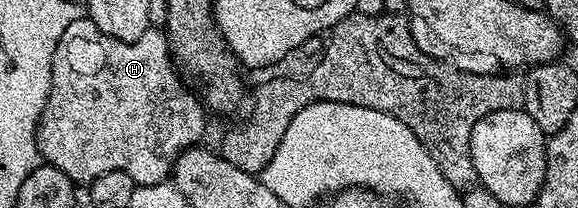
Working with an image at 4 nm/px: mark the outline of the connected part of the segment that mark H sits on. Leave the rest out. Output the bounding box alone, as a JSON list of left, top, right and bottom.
[36,18,208,186]

